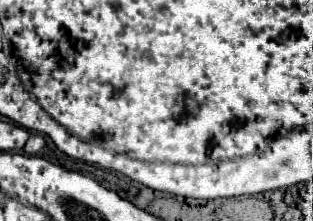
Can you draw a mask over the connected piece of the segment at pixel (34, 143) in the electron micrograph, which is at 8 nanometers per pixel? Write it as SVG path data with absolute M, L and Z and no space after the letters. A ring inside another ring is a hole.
M32 134L32 136L28 138L26 146L24 146L24 152L26 152L26 154L38 154L44 146L46 146L44 136L40 136L40 134Z

